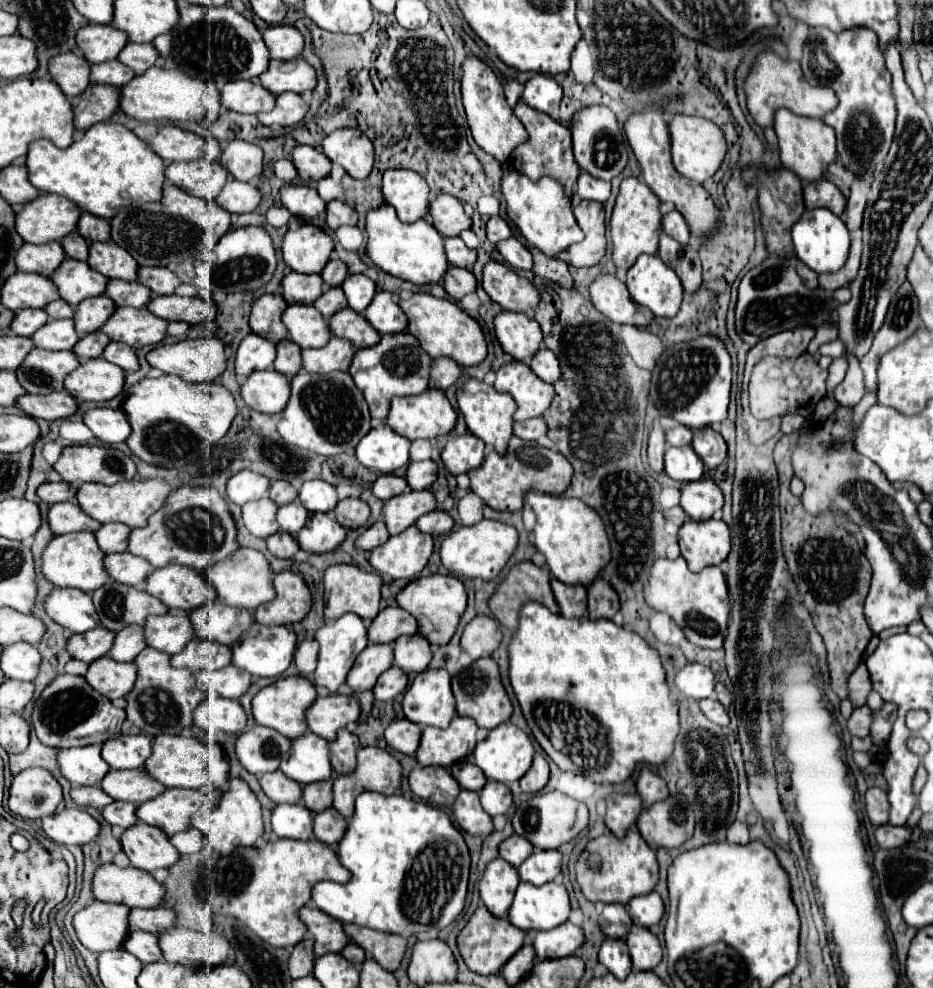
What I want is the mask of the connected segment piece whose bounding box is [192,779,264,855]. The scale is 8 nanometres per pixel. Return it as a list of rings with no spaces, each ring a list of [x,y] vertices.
[[[230,779],[230,789],[222,795],[220,805],[210,813],[208,819],[202,815],[196,815],[192,819],[192,825],[198,827],[204,833],[206,843],[218,851],[220,855],[232,853],[236,847],[254,847],[256,839],[264,833],[262,823],[262,809],[256,799],[256,795],[250,791],[250,787],[242,779]]]

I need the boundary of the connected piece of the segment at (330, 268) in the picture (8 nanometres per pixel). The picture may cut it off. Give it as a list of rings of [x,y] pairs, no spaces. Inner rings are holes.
[[[340,259],[338,261],[328,261],[320,275],[324,279],[324,287],[340,287],[342,281],[348,277],[348,267]]]

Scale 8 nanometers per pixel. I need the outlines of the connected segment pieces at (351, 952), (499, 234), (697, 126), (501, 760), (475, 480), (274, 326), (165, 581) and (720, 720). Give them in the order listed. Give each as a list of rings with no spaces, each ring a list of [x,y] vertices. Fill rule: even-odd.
[[[348,943],[342,951],[340,951],[350,963],[354,963],[354,965],[362,965],[364,963],[364,959],[366,959],[366,953],[364,953],[364,949],[360,949],[356,943]]]
[[[490,217],[486,223],[486,233],[488,233],[490,243],[498,243],[510,237],[510,227],[502,217]]]
[[[674,115],[672,121],[668,123],[668,131],[670,131],[670,145],[672,145],[672,163],[676,167],[676,171],[680,175],[684,175],[686,179],[692,179],[696,183],[704,183],[706,179],[710,179],[724,155],[726,155],[726,139],[722,129],[704,119],[704,117],[690,117],[690,115]]]
[[[508,721],[508,723],[494,727],[492,731],[488,731],[486,739],[478,741],[478,745],[474,749],[474,763],[484,771],[484,775],[488,779],[512,783],[512,781],[518,781],[530,769],[532,755],[534,755],[534,747],[532,747],[532,741],[528,739],[528,735]]]
[[[512,437],[506,457],[498,455],[496,451],[486,455],[486,461],[468,473],[472,491],[484,499],[486,505],[490,505],[496,511],[520,511],[524,505],[524,495],[528,491],[540,491],[548,495],[560,495],[570,487],[572,481],[572,465],[562,453],[550,451],[546,447],[540,447],[534,441],[524,441],[518,437]]]
[[[280,295],[258,297],[252,303],[252,313],[250,313],[252,331],[272,343],[280,343],[282,339],[286,339],[288,329],[284,329],[284,323],[280,321],[286,307],[288,305]]]
[[[166,565],[162,569],[154,569],[146,579],[146,591],[154,597],[160,597],[160,601],[170,609],[182,609],[192,611],[204,605],[206,601],[216,599],[216,589],[208,585],[208,581],[194,569],[188,569],[184,565]]]
[[[702,699],[702,701],[700,701],[700,709],[702,709],[702,713],[704,713],[710,721],[714,721],[716,725],[726,727],[726,725],[730,723],[730,717],[728,717],[726,707],[724,707],[722,703],[714,701],[714,699]]]

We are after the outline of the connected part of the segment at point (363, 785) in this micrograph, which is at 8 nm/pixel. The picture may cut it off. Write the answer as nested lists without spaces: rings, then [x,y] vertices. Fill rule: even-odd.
[[[362,747],[358,749],[358,767],[354,773],[350,775],[340,775],[334,781],[334,809],[338,813],[344,813],[346,819],[352,817],[354,813],[354,799],[362,793],[362,791],[376,791],[382,795],[394,795],[396,789],[400,789],[402,785],[402,765],[384,749],[380,747]]]

